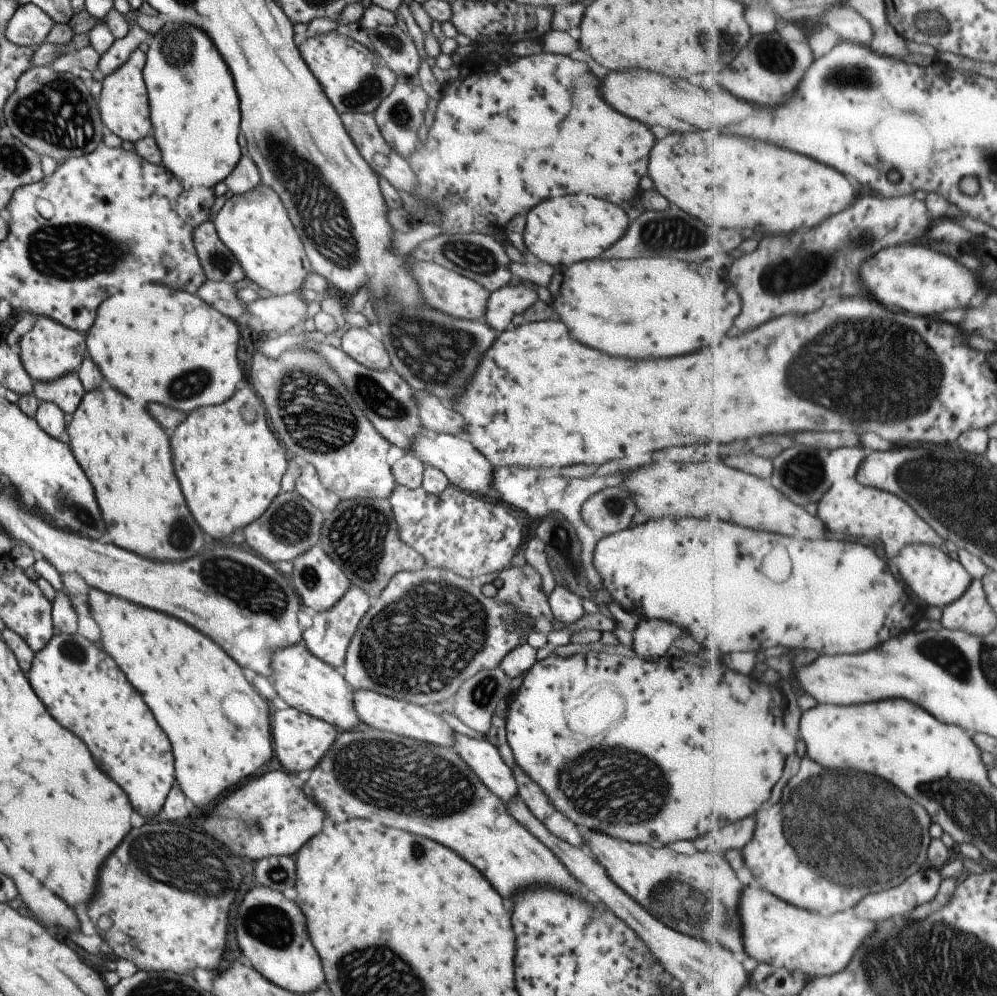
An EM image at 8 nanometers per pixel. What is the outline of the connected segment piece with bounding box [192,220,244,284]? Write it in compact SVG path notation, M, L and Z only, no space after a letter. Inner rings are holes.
M209 220L201 222L192 233L193 250L202 273L211 282L234 284L243 280L243 270L235 256L219 242L214 226Z

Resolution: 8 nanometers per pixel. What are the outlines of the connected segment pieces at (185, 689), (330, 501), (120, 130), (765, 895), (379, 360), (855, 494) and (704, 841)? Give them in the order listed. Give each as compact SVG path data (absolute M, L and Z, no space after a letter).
M95 588L88 589L86 601L89 616L101 632L98 645L113 658L127 682L141 694L143 702L153 712L155 722L171 742L175 782L179 784L181 792L197 808L203 808L217 796L225 795L223 792L239 786L245 778L257 774L273 752L269 736L269 710L267 702L261 700L247 684L241 668L207 636L173 616L103 594Z
M309 464L301 468L301 474L294 484L294 491L316 506L323 514L330 513L340 501L336 494L329 492L321 484L317 472Z
M133 50L127 54L127 60L113 72L105 75L101 80L101 94L97 102L99 120L113 135L121 141L136 142L139 138L149 135L149 104L147 104L147 92L141 78L141 68L145 64L145 52Z
M750 881L739 904L743 944L747 956L759 963L766 963L776 969L785 968L801 972L813 978L839 974L851 966L851 958L859 950L865 938L871 936L877 922L860 919L855 912L839 912L824 915L794 906L779 896Z
M365 328L349 329L341 336L341 350L365 368L383 370L390 366L390 358L377 338L374 338Z
M857 477L836 482L819 502L819 518L825 520L829 532L849 532L863 538L867 544L883 544L883 552L894 559L904 546L923 543L943 546L947 541L905 499L877 487L860 483Z
M755 814L747 816L741 822L735 822L731 826L725 826L723 830L711 830L703 836L697 836L691 840L695 850L707 850L707 852L727 853L731 850L744 850L747 844L755 836Z

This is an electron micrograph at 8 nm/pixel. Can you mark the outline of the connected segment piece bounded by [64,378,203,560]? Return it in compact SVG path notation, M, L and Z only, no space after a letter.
M103 378L99 388L84 390L77 408L68 416L64 432L64 441L70 446L74 459L93 486L105 530L115 546L131 550L145 558L149 558L151 554L153 560L189 558L201 548L203 532L189 516L179 492L179 484L171 466L169 438L161 430L161 426L147 414L143 402L129 400L127 396L113 390Z

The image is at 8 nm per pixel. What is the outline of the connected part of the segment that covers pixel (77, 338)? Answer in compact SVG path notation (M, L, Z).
M37 316L35 324L18 340L20 346L20 365L33 381L50 381L77 370L82 358L86 356L84 336L77 331L57 324L47 316Z

